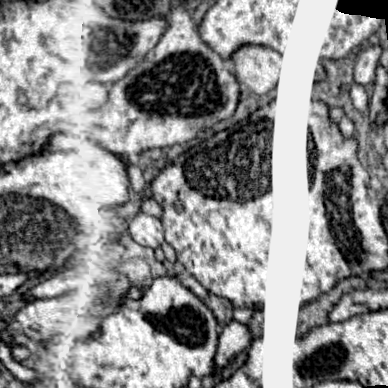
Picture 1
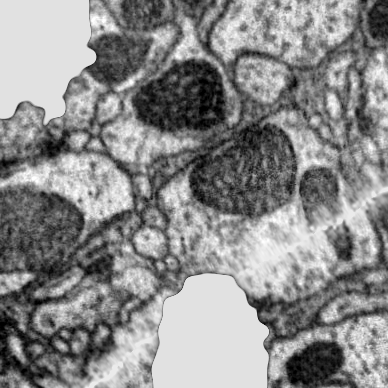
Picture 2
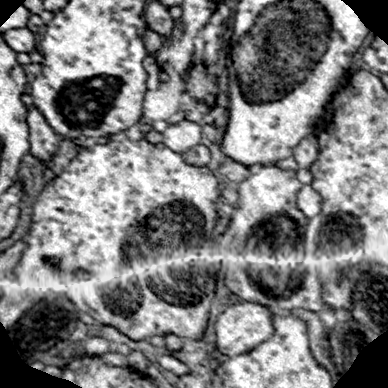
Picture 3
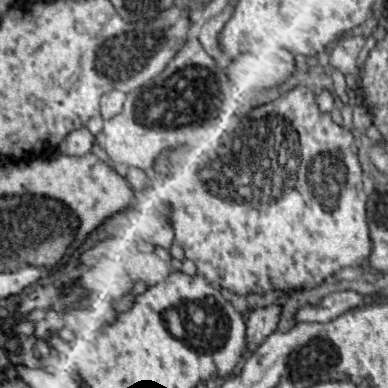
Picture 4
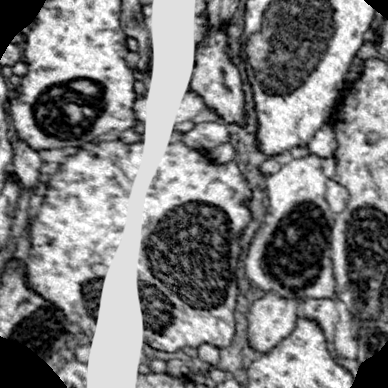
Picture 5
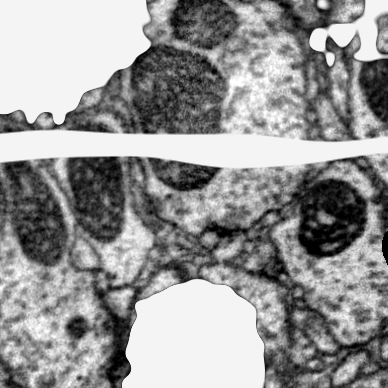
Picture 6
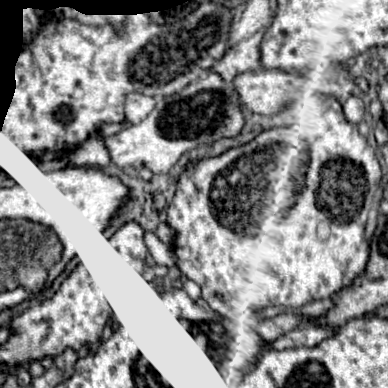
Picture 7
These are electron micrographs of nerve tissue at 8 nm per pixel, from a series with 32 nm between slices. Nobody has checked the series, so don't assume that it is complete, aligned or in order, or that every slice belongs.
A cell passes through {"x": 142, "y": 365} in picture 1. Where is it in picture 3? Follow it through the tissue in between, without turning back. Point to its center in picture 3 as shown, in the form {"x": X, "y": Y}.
{"x": 98, "y": 33}

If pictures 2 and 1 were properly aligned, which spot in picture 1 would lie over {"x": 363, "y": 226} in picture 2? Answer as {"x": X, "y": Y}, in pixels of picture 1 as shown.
{"x": 370, "y": 226}

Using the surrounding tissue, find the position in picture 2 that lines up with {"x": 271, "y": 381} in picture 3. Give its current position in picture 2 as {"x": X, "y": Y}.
{"x": 276, "y": 19}

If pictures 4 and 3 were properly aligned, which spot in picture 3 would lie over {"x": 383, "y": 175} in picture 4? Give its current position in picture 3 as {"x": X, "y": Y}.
{"x": 83, "y": 337}

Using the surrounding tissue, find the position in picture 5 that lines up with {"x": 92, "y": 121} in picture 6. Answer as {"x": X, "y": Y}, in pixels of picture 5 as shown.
{"x": 280, "y": 282}

